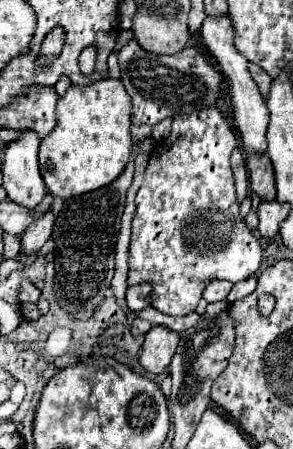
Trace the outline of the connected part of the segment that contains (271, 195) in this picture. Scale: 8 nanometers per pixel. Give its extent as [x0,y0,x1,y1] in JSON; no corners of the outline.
[247,154,275,200]

